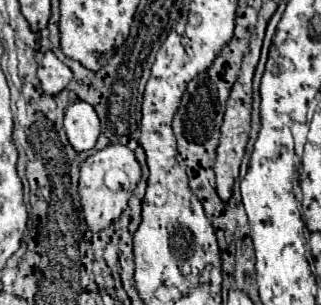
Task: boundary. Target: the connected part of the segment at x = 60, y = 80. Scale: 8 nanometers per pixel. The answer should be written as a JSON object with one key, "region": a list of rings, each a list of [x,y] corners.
{"region":[[[46,52],[40,66],[38,66],[38,72],[36,72],[40,84],[42,84],[42,90],[50,96],[56,96],[60,94],[72,80],[72,70],[60,62],[54,52]]]}

